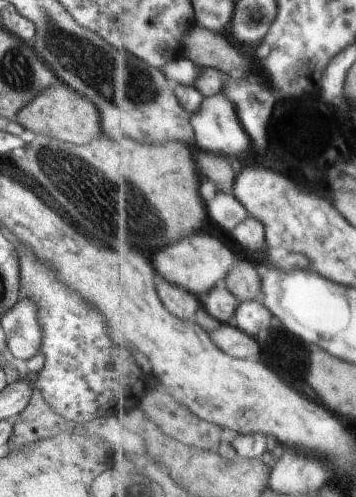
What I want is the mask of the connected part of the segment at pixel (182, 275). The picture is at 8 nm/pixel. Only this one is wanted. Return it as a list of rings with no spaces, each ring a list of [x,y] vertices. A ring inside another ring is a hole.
[[[198,232],[162,249],[156,255],[156,269],[162,277],[194,293],[202,300],[220,281],[226,281],[237,260],[238,257],[234,257],[234,253],[216,237]]]

